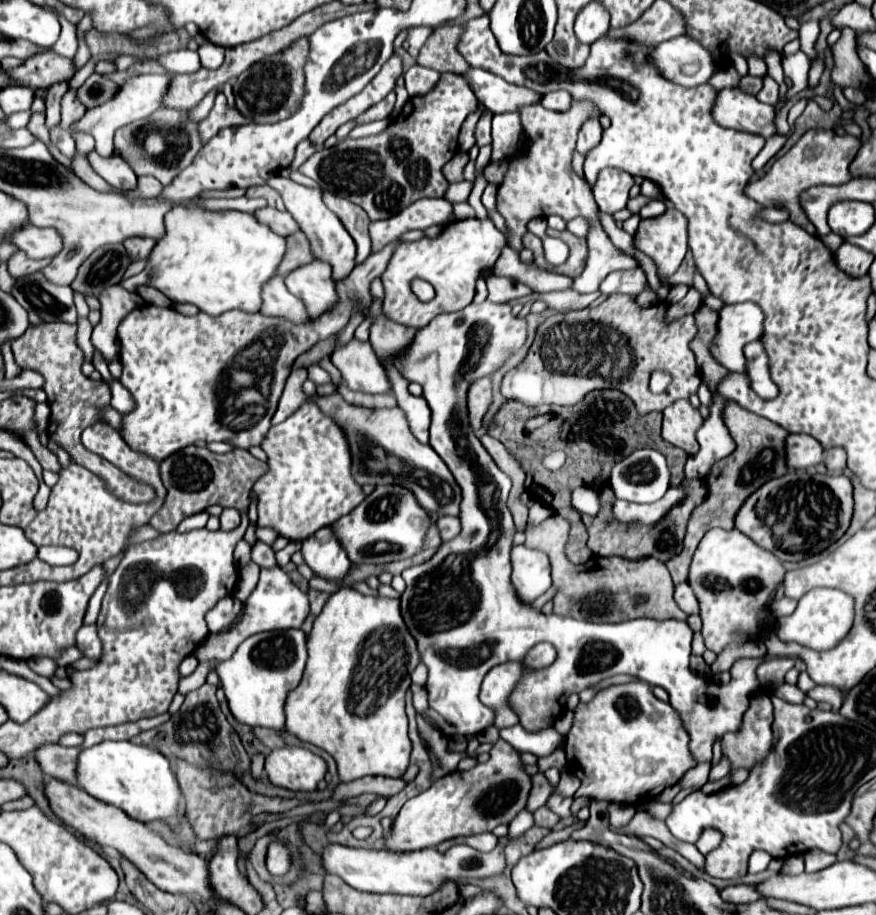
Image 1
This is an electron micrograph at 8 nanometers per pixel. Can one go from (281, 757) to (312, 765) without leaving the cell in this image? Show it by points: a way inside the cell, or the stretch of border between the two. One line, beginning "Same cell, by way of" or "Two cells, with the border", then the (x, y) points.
Same cell, by way of (297, 765)

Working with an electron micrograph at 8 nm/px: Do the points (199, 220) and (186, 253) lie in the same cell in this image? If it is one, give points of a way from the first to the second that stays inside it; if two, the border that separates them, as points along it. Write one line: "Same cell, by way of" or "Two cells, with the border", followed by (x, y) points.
Same cell, by way of (177, 238)

